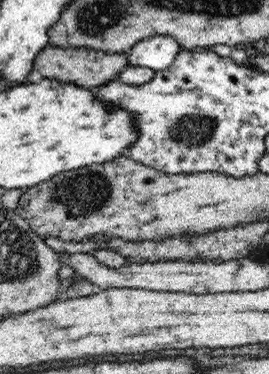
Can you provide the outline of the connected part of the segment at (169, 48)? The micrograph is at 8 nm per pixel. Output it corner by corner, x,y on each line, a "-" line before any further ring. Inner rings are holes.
156,35
140,40
128,51
128,66
150,68
152,72
168,68
178,52
184,50
170,35

